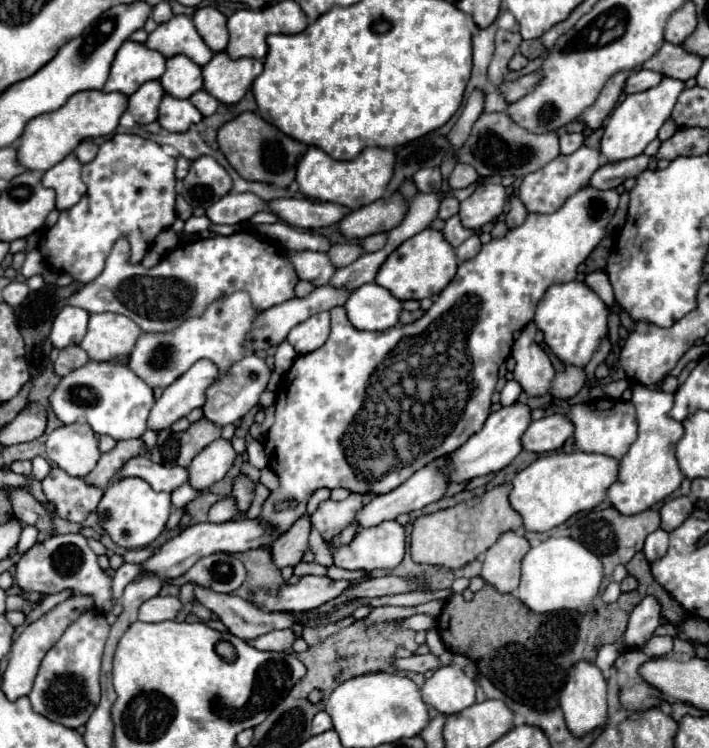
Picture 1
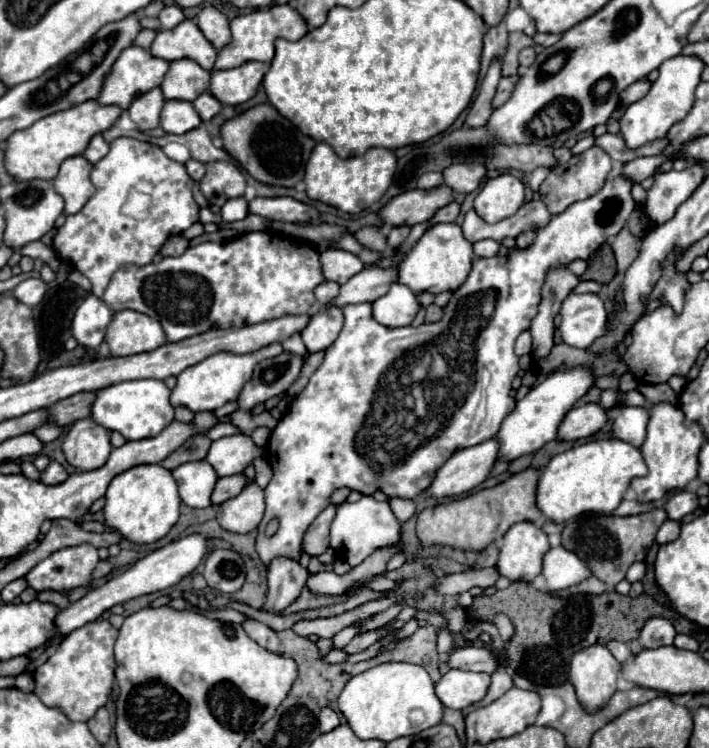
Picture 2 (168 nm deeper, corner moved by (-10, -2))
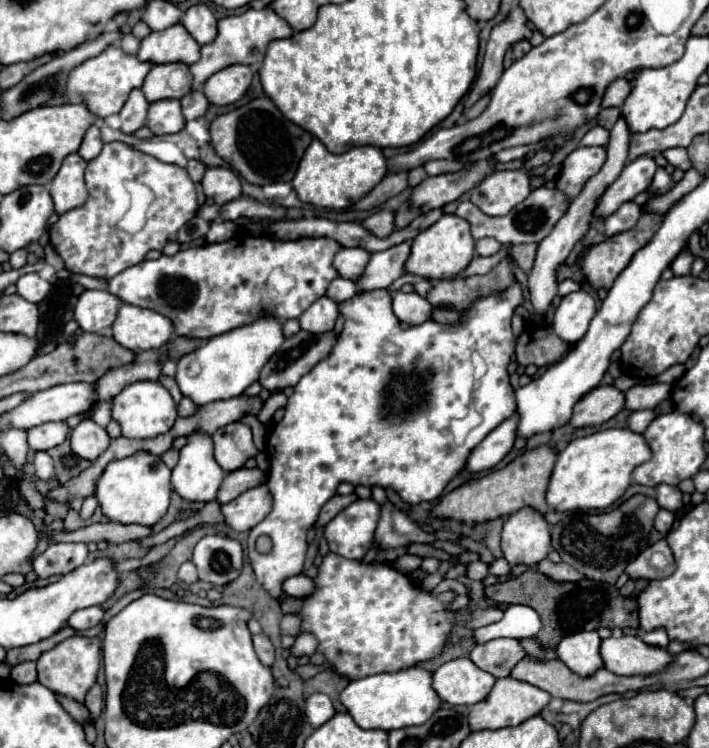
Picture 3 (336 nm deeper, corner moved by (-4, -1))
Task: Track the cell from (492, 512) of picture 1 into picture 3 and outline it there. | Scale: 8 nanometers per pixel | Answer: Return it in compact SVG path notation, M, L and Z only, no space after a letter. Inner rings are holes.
M547 446L535 448L531 452L525 452L517 456L513 462L509 462L501 470L493 470L483 478L477 478L475 482L469 482L449 494L445 494L431 510L431 518L449 518L463 524L477 524L487 522L495 518L505 518L509 514L515 514L517 510L529 506L541 514L545 514L547 502L545 502L545 490L555 464L555 452ZM539 478L539 486L537 486Z

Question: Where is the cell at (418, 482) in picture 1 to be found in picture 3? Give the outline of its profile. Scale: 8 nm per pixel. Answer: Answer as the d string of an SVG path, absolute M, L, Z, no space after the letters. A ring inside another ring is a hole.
M513 414L511 418L501 422L491 434L487 434L487 438L469 454L463 470L477 474L495 468L513 448L515 428L517 428L517 414Z

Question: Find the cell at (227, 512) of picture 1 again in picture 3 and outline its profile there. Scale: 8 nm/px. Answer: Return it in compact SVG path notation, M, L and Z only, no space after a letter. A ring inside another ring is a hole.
M265 484L255 486L229 504L221 506L225 524L235 532L245 532L257 526L271 510L271 494Z

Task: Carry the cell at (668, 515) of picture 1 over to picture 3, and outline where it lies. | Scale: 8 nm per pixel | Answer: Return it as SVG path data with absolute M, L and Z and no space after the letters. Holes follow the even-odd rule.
M661 484L661 486L657 486L655 488L655 500L657 500L657 504L661 506L661 508L665 508L665 510L669 510L669 512L677 512L681 506L683 506L683 502L681 502L681 490L677 488L677 486L669 486L669 484Z

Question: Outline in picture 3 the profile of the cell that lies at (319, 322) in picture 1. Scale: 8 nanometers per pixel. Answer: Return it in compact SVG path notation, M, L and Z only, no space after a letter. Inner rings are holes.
M321 296L317 302L313 302L301 316L299 316L299 324L301 330L309 332L309 334L325 334L331 332L337 320L337 304L327 298Z

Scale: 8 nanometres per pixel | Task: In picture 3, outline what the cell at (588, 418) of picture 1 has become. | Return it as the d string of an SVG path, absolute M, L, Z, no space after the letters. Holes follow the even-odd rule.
M639 410L639 412L631 412L627 418L627 428L633 430L635 434L643 434L645 428L649 426L649 422L655 418L653 410Z

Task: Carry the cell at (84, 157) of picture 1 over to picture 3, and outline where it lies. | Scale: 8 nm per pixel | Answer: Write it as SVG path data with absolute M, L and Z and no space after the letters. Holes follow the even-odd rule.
M93 124L93 126L87 130L85 138L83 138L83 144L81 144L81 148L79 148L79 154L81 154L85 160L93 160L93 158L101 152L101 148L103 148L103 140L101 140L101 136L99 136L99 128Z

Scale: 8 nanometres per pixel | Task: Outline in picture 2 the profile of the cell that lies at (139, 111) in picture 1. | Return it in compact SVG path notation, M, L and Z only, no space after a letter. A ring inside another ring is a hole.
M159 87L139 95L131 103L129 115L137 123L139 131L149 131L149 129L155 129L159 125L159 115L161 115L163 103L165 103L165 99L163 99L163 93L159 91Z

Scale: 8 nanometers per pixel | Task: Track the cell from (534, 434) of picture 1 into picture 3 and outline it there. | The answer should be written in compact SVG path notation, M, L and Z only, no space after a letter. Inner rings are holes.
M597 386L575 404L569 424L573 428L599 426L621 412L623 402L623 392L619 392L615 386Z

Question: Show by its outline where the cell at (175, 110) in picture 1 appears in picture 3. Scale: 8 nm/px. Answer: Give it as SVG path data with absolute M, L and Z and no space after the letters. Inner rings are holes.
M179 100L153 102L153 104L149 106L147 126L149 126L151 132L157 134L157 136L175 134L177 130L183 130L183 128L185 128L185 118L183 118Z

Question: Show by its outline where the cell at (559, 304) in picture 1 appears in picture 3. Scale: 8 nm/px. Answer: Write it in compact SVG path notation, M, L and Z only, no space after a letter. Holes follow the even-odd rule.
M585 290L563 296L553 316L553 332L561 340L569 344L577 344L585 336L589 322L595 316L595 310L597 310L597 304L593 296L587 294Z

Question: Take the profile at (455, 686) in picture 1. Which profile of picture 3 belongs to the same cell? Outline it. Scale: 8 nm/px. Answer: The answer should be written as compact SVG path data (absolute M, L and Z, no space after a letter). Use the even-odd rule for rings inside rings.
M469 658L451 660L433 674L433 690L443 702L453 706L471 706L481 702L493 684L495 678L477 668Z

